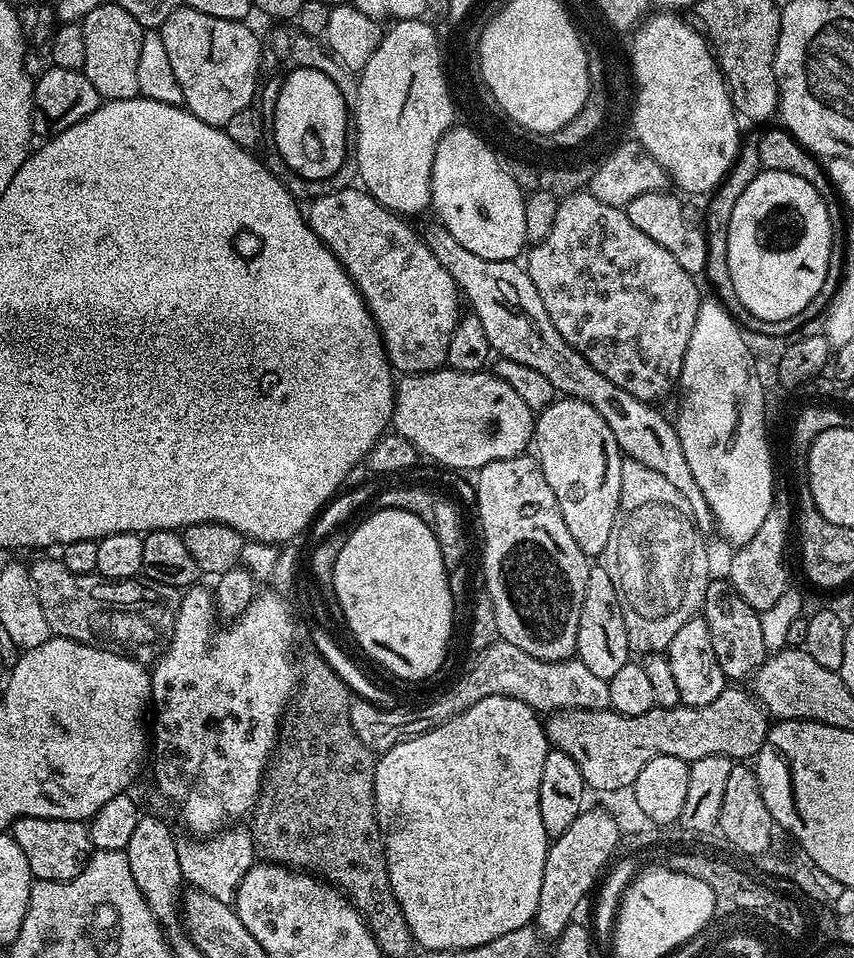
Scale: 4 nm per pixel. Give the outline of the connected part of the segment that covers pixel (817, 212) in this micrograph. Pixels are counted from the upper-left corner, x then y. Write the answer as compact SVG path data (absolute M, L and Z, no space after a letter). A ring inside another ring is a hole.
M761 171L752 179L750 186L742 190L734 206L734 214L730 214L730 234L726 246L730 282L744 311L754 314L758 322L766 324L789 320L794 318L794 314L804 312L814 294L822 290L822 282L826 282L831 245L832 223L828 217L828 204L818 190L814 190L806 178L785 172Z

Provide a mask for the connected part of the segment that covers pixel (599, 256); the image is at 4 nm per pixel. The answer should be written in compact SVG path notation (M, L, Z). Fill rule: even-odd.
M588 190L578 191L573 196L565 196L557 203L554 226L550 226L550 234L546 234L546 238L535 241L527 249L527 256L528 277L530 282L534 282L534 290L538 290L538 298L542 298L542 306L546 306L546 314L550 314L550 322L554 322L558 334L562 334L562 338L566 338L568 345L578 354L582 354L586 358L586 362L590 362L590 366L594 366L594 370L598 370L598 374L610 378L610 382L614 382L614 386L622 386L622 390L626 390L626 394L634 394L634 398L649 402L660 402L656 400L662 399L672 387L674 389L677 387L680 371L684 365L684 355L690 346L690 334L694 330L698 318L702 293L696 289L697 281L694 277L686 274L686 270L682 270L682 266L678 266L678 261L663 246L658 246L658 242L646 238L646 234L642 234L642 230L638 230L638 226L634 226L634 222L630 222L624 209L606 206L606 202L598 202L598 198L594 198L591 191Z

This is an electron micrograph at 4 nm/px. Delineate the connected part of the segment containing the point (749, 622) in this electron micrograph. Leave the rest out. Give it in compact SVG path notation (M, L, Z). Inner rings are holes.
M713 579L704 591L704 602L702 605L702 618L710 630L710 646L714 646L714 658L718 658L718 666L722 666L722 674L732 682L744 682L753 675L756 669L764 663L766 659L766 649L762 638L761 613L752 609L738 593L736 593L727 579Z

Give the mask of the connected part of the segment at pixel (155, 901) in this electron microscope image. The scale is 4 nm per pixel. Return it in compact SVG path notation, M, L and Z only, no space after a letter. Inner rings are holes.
M142 814L133 835L127 842L125 856L130 862L130 872L134 875L134 882L142 890L147 905L159 923L166 928L178 922L178 901L181 895L180 886L184 884L178 852L178 840L174 838L169 826L156 816Z

